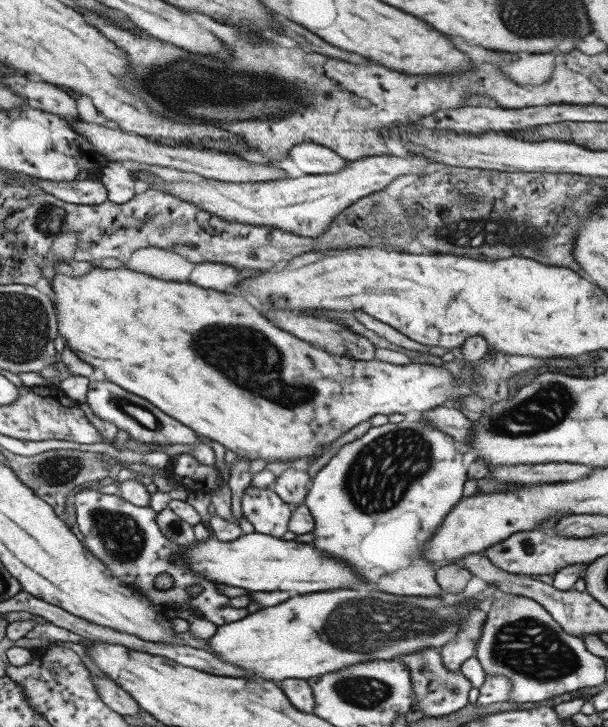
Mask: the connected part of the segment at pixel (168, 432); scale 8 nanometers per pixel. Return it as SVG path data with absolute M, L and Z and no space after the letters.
M89 382L89 388L87 388L87 400L85 400L91 410L107 420L107 422L113 422L119 430L125 430L129 434L129 438L137 440L137 442L143 442L143 444L157 444L157 446L167 446L167 444L199 444L197 440L197 434L181 424L179 420L167 416L165 412L161 412L159 408L155 408L151 402L147 402L145 398L139 398L127 390L123 390L121 386L113 384L113 382Z

